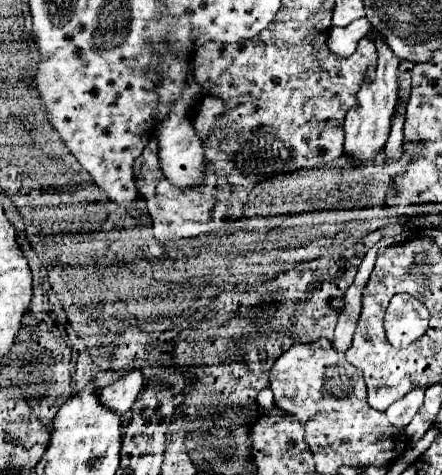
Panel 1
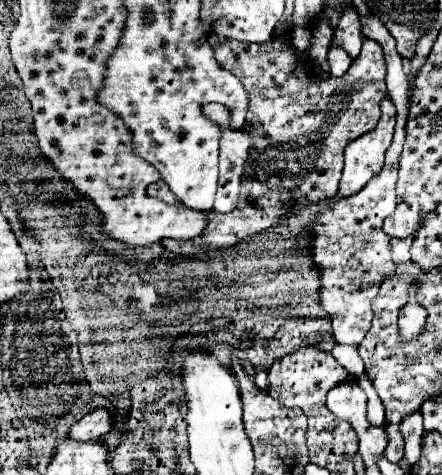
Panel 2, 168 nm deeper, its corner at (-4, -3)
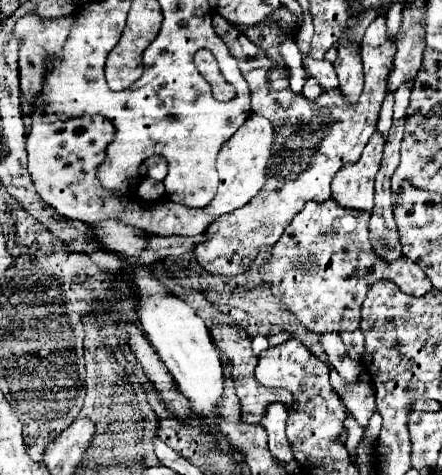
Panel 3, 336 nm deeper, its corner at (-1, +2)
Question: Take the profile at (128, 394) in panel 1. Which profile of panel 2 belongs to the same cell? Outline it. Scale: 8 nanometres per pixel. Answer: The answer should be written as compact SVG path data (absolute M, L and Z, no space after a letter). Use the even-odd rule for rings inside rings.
M96 409L84 415L72 425L68 437L74 441L96 441L112 429L112 413L108 409Z

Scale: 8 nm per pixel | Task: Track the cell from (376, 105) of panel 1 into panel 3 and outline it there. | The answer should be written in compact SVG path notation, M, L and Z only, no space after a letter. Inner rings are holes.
M375 132L361 158L349 166L343 166L335 174L331 190L339 206L367 212L373 208L373 182L381 164L383 148L385 136L381 132Z

